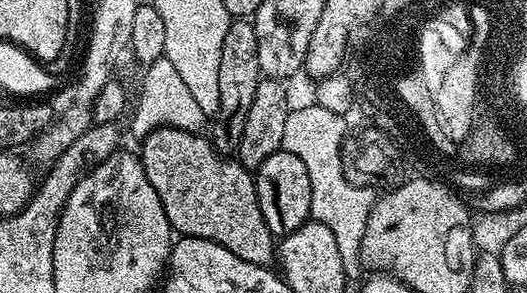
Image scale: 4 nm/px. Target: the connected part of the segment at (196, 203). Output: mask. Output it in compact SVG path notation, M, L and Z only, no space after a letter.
M159 127L142 136L141 143L145 177L149 177L149 185L153 185L153 189L157 189L157 197L161 197L161 209L165 209L165 217L169 217L172 232L225 245L229 253L237 253L241 261L249 261L253 265L271 267L276 262L277 239L271 234L269 225L265 225L265 217L261 217L255 177L248 168L234 158L224 157L216 151L214 142L203 133L176 127Z

